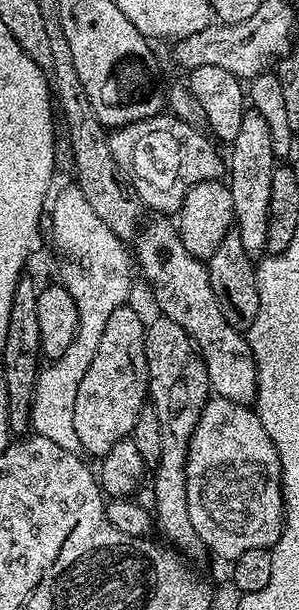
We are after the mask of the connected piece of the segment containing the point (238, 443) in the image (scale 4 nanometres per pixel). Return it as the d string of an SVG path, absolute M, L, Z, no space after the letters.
M208 398L187 450L187 504L195 534L215 555L234 561L248 549L272 548L283 532L283 470L277 449L248 404Z

